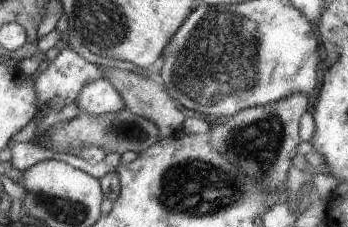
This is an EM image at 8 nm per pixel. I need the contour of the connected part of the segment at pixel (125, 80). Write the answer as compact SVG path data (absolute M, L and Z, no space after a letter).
M99 67L104 71L103 79L109 80L123 98L124 108L154 123L157 126L159 138L166 138L177 133L177 131L181 131L182 121L185 118L181 111L175 107L163 86L148 77L138 75L136 71L132 73L125 69Z

